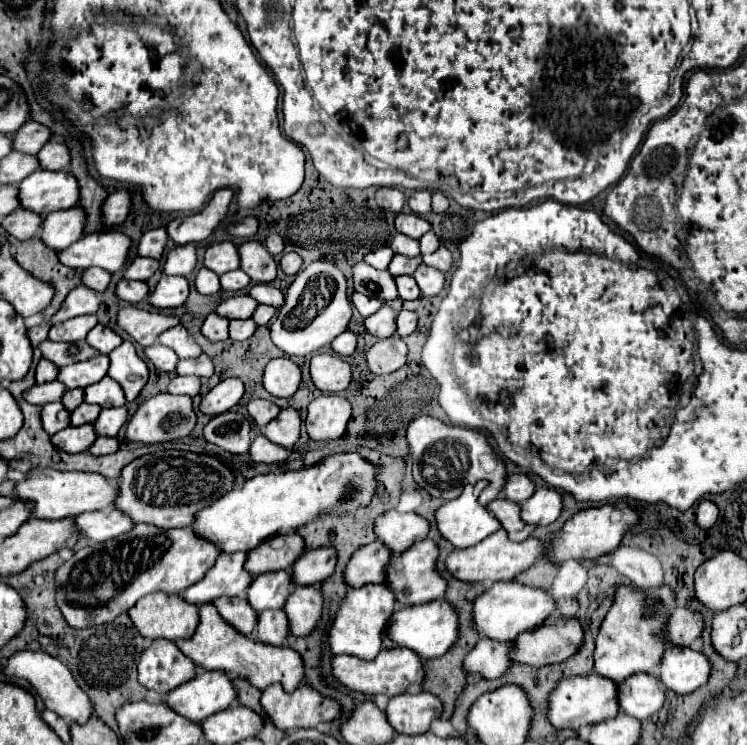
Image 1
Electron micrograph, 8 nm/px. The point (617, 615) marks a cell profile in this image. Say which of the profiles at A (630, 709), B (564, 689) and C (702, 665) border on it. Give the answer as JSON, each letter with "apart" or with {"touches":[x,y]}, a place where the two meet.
{"A":{"touches":[636,673]},"B":{"touches":[604,677]},"C":{"touches":[660,660]}}

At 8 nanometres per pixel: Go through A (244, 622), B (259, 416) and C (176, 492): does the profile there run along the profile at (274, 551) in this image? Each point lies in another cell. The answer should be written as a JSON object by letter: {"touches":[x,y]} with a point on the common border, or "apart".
{"A":"apart","B":"apart","C":"apart"}

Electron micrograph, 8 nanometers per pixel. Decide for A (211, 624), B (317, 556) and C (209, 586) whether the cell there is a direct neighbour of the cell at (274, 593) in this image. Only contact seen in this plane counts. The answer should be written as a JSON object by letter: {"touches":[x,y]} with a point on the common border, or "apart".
{"A":"apart","B":{"touches":[291,577]},"C":{"touches":[248,586]}}

